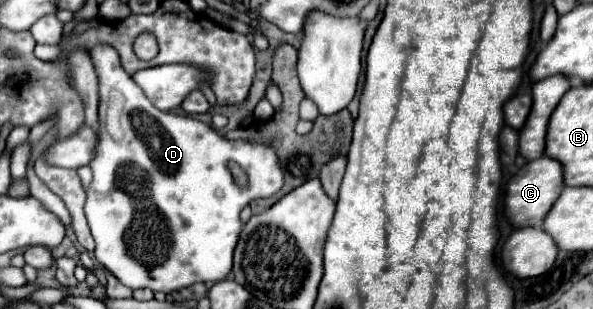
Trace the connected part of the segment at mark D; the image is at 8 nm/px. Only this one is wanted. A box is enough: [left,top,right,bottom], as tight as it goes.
[85,43,283,293]

